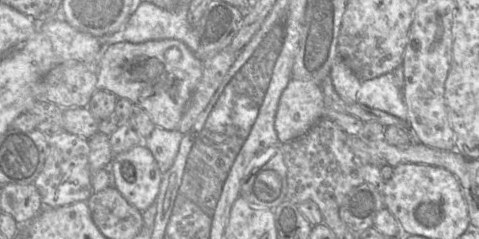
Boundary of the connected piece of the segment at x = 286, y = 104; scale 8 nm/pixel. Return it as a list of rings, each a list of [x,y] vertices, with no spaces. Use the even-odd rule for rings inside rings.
[[[292,78],[280,97],[275,116],[279,143],[288,143],[304,135],[324,116],[324,111],[321,85]]]

